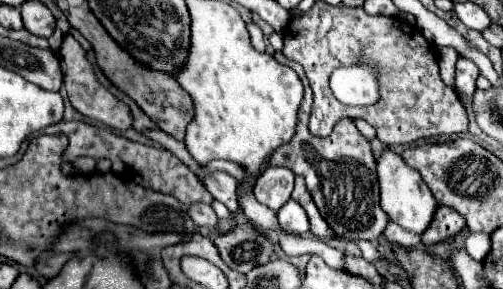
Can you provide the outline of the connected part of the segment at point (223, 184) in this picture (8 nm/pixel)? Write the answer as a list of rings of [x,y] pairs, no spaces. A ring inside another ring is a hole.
[[[215,172],[205,178],[205,188],[211,192],[211,196],[219,202],[223,202],[231,212],[237,212],[237,182],[233,176],[225,172]]]

